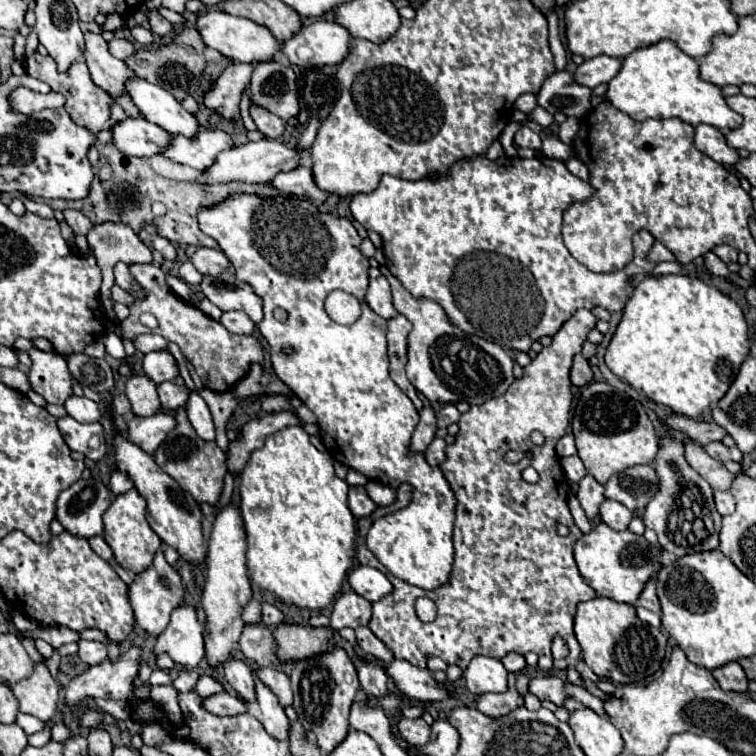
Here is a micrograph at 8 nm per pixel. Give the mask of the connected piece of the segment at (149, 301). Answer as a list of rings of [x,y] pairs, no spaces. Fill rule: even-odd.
[[[132,264],[130,266],[134,278],[146,288],[146,298],[144,300],[136,300],[134,306],[130,306],[130,316],[126,320],[122,320],[122,336],[128,340],[134,340],[138,334],[160,334],[166,340],[172,340],[180,346],[182,354],[188,356],[196,368],[196,372],[200,374],[202,382],[206,388],[214,390],[214,392],[226,392],[232,390],[234,384],[238,380],[242,380],[248,370],[250,364],[262,364],[264,362],[264,354],[262,348],[258,344],[258,340],[254,336],[238,336],[228,332],[220,322],[208,318],[204,312],[200,312],[196,306],[180,300],[178,296],[172,294],[172,290],[166,284],[166,276],[164,272],[154,266],[154,264]],[[142,312],[150,312],[156,316],[158,326],[154,330],[146,328],[140,322],[140,314]]]

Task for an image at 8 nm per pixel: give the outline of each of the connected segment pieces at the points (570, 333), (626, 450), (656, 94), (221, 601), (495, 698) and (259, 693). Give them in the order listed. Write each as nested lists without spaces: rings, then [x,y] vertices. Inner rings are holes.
[[[582,308],[578,310],[554,336],[552,344],[548,348],[542,348],[542,352],[524,368],[524,374],[512,382],[512,386],[498,398],[490,398],[480,406],[472,406],[466,414],[460,416],[460,432],[456,434],[456,440],[446,446],[446,460],[442,462],[440,470],[444,478],[448,480],[454,496],[456,496],[456,522],[454,522],[454,564],[452,564],[452,574],[450,580],[436,588],[436,590],[422,590],[418,586],[412,586],[400,578],[394,578],[388,574],[388,570],[380,564],[380,560],[368,550],[366,546],[366,534],[370,526],[386,516],[394,514],[402,508],[406,508],[412,500],[412,486],[408,482],[398,486],[398,496],[390,506],[376,508],[370,516],[360,518],[360,530],[358,530],[358,540],[356,540],[356,558],[364,566],[378,568],[384,572],[394,590],[380,602],[374,602],[374,614],[368,624],[368,628],[390,646],[394,656],[398,660],[408,660],[416,666],[426,666],[426,656],[440,656],[446,664],[456,664],[462,670],[470,664],[470,660],[478,654],[492,656],[492,658],[504,658],[508,652],[518,652],[518,654],[528,654],[536,652],[538,656],[552,656],[552,640],[554,636],[560,636],[570,654],[562,660],[554,660],[554,666],[560,670],[566,670],[570,666],[576,666],[580,660],[580,644],[574,636],[572,624],[574,624],[574,614],[576,606],[584,600],[592,600],[596,592],[582,580],[572,548],[574,542],[582,536],[582,532],[574,526],[574,520],[568,512],[568,480],[562,474],[558,456],[556,456],[556,442],[566,434],[568,422],[570,422],[570,404],[572,404],[572,392],[570,392],[570,366],[574,354],[582,350],[582,344],[586,342],[588,332],[596,326],[596,318],[590,310]],[[538,430],[544,434],[546,442],[542,446],[536,446],[530,440],[530,434]],[[508,450],[516,452],[526,452],[532,450],[532,458],[522,458],[516,464],[504,462],[504,454]],[[526,466],[536,468],[540,474],[540,480],[536,484],[528,484],[522,478],[522,470]],[[556,522],[562,522],[570,528],[568,536],[558,536],[556,534]],[[426,596],[436,604],[436,620],[430,624],[420,622],[414,610],[416,598]]]
[[[590,382],[582,388],[574,406],[572,434],[576,438],[580,460],[588,474],[592,474],[600,484],[630,466],[650,464],[658,452],[658,436],[644,406],[634,398],[616,400],[616,390],[608,382]]]
[[[662,40],[648,48],[638,48],[622,60],[620,72],[608,82],[606,100],[628,114],[632,120],[680,118],[686,124],[710,124],[720,130],[732,130],[742,124],[742,116],[730,110],[718,86],[708,84],[698,74],[694,58],[686,56],[674,42]]]
[[[232,504],[226,506],[214,520],[206,564],[208,564],[208,574],[206,574],[206,586],[202,596],[202,608],[208,614],[206,658],[210,666],[218,666],[232,654],[232,650],[236,650],[244,628],[240,614],[252,598],[250,582],[246,574],[246,534],[244,534],[240,512]]]
[[[508,674],[508,690],[500,694],[482,694],[476,708],[492,718],[500,718],[524,704],[524,696],[516,690],[516,674]]]
[[[256,676],[256,702],[262,712],[262,726],[266,728],[266,732],[278,740],[288,740],[290,720],[284,714],[284,708],[278,702],[276,694],[258,676]]]

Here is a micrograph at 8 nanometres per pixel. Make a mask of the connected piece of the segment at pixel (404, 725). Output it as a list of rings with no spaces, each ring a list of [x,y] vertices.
[[[400,718],[398,730],[412,746],[424,746],[430,742],[430,726],[422,718],[416,718],[416,720]]]

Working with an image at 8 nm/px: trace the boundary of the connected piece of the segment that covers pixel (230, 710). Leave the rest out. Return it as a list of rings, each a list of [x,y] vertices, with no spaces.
[[[218,692],[210,698],[206,698],[204,706],[206,706],[206,710],[210,710],[212,714],[218,714],[218,716],[234,716],[234,714],[248,712],[248,704],[240,696],[234,696],[228,692]]]

